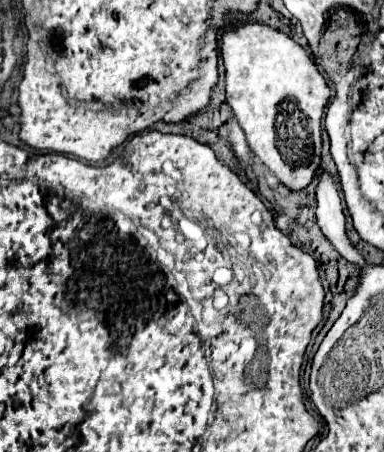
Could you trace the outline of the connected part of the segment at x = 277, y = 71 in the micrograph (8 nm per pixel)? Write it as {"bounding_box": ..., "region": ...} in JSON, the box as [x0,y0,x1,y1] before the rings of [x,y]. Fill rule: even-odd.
{"bounding_box":[222,20,332,192],"region":[[[250,20],[230,24],[224,28],[222,58],[226,66],[226,102],[230,104],[240,128],[244,130],[248,146],[288,190],[292,192],[304,190],[320,170],[322,160],[320,124],[324,108],[332,98],[332,90],[326,84],[322,72],[308,58],[308,54],[284,32]]]}

